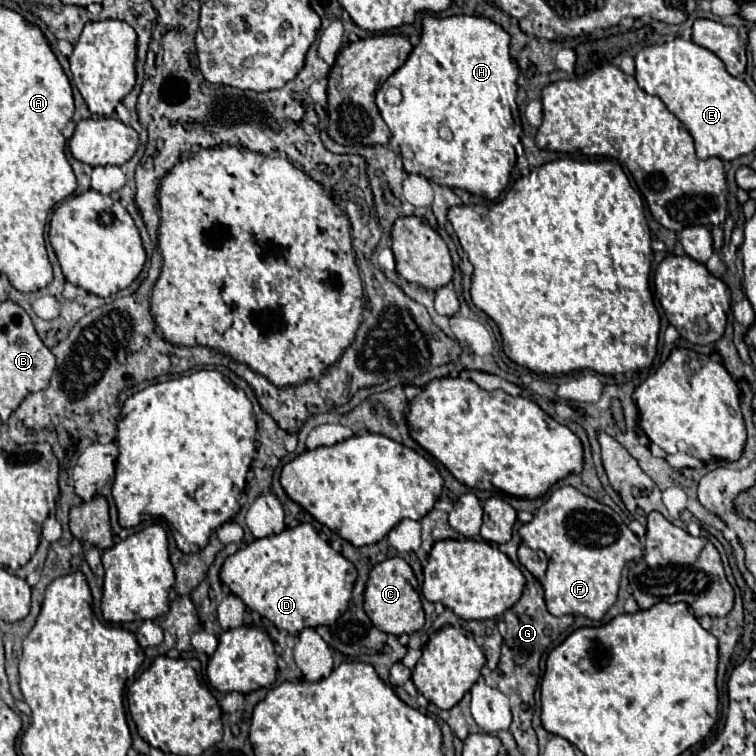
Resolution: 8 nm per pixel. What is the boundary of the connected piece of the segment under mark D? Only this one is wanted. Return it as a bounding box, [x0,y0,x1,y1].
[219,524,357,634]

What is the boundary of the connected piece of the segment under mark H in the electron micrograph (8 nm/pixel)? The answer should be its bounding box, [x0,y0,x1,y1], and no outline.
[377,14,522,200]

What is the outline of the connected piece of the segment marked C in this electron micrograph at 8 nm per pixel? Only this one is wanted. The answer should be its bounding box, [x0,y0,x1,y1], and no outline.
[363,558,425,634]

